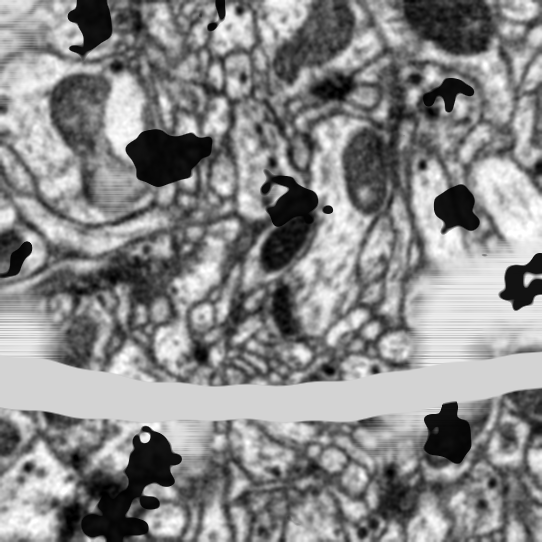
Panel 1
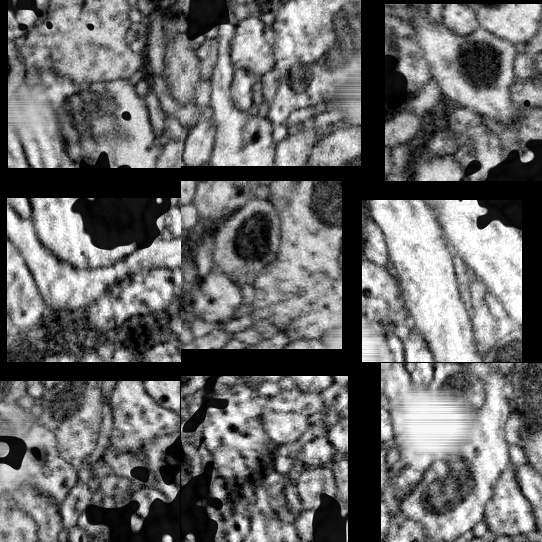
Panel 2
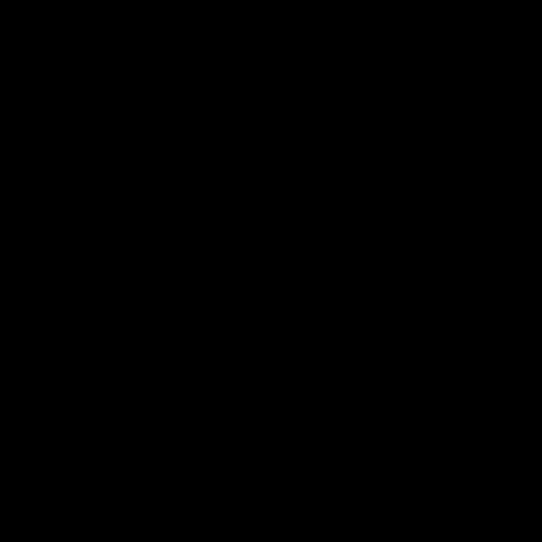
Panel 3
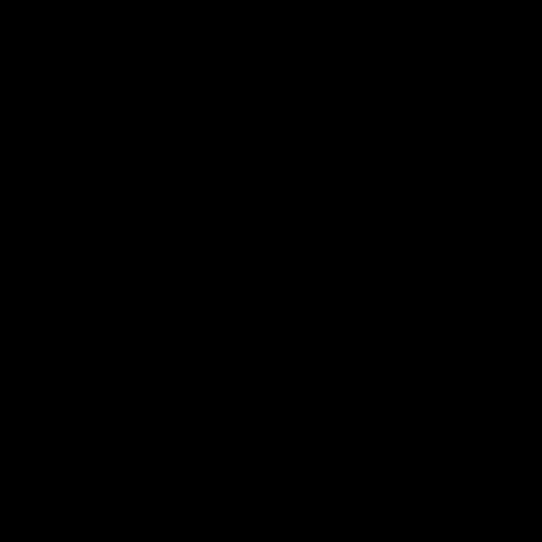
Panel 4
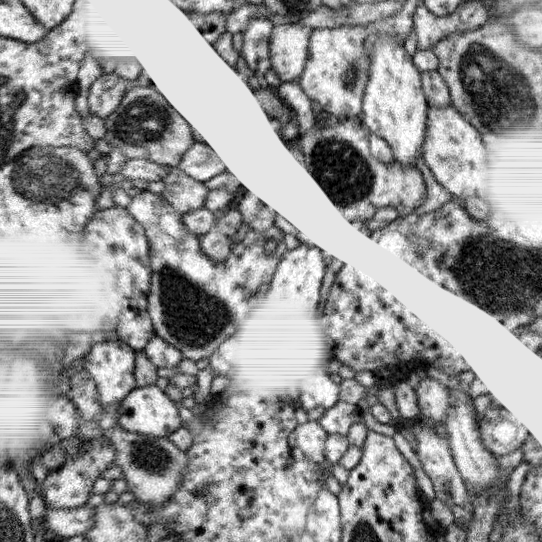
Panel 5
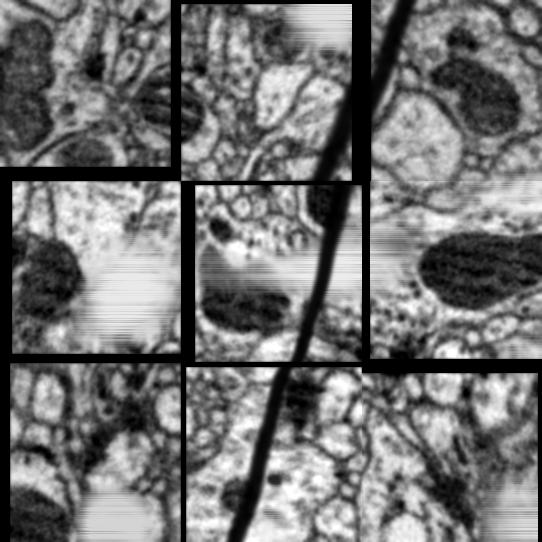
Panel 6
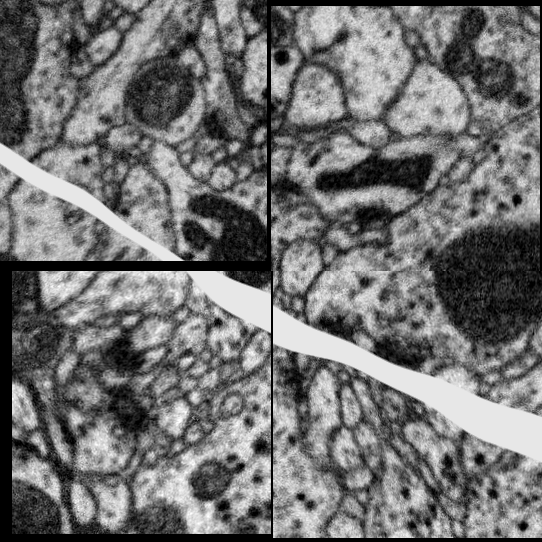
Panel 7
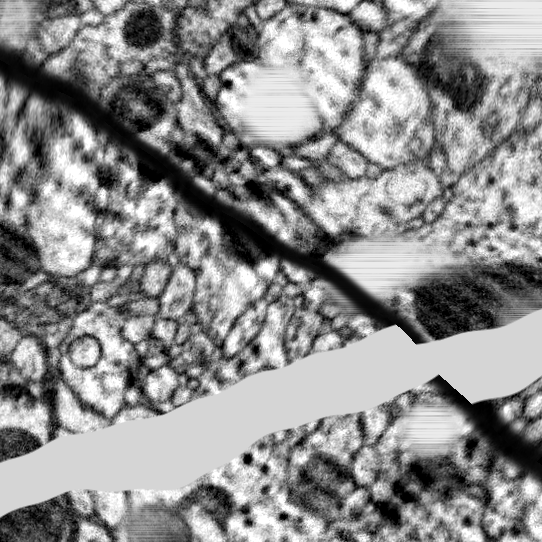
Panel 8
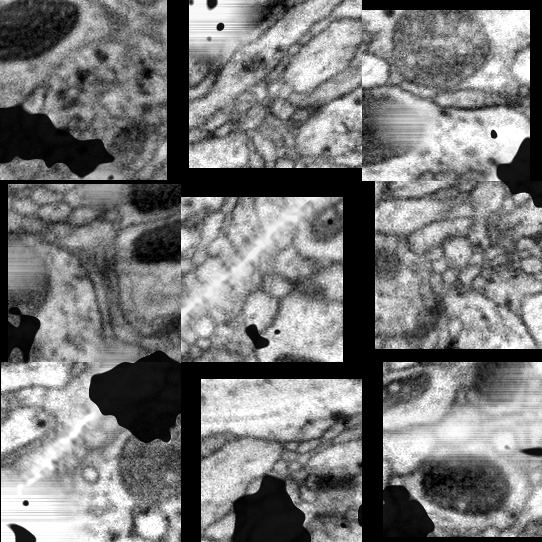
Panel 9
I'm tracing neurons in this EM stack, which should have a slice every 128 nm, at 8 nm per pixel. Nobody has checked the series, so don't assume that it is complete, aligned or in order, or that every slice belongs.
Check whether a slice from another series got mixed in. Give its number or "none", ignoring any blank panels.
9

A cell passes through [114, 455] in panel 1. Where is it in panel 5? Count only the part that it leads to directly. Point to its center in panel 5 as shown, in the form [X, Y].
[112, 366]

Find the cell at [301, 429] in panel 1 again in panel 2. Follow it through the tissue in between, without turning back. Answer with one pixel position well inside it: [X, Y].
[285, 428]

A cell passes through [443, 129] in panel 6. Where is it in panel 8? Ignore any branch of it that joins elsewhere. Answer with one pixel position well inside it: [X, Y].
[391, 120]

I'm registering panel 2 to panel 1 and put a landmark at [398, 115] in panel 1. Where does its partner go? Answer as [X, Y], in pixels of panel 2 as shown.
[430, 150]

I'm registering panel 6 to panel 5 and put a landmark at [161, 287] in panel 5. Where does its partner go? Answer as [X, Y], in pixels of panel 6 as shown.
[203, 269]

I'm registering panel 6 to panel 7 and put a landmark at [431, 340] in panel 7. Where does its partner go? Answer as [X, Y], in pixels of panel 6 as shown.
[428, 328]

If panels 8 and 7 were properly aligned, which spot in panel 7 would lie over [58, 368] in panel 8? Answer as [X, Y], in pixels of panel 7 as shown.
[46, 424]

